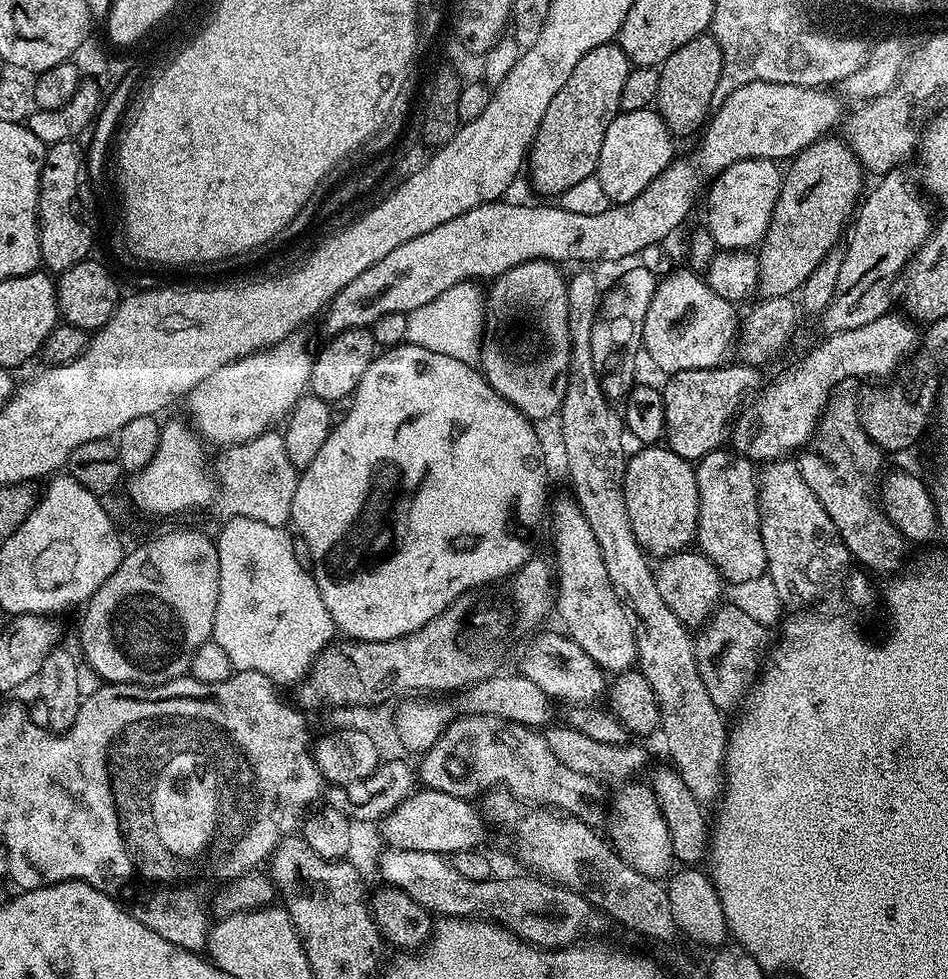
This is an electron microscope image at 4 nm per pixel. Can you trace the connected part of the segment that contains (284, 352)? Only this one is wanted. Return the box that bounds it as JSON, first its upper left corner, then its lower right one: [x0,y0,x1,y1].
[187,338,314,445]

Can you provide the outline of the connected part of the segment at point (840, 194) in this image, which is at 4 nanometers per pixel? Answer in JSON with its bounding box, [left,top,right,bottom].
[756,138,866,300]

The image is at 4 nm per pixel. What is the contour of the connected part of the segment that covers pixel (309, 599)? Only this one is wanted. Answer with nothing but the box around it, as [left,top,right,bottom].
[212,516,334,686]

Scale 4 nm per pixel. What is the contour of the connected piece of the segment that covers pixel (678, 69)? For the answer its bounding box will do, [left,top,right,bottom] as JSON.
[655,34,722,137]

